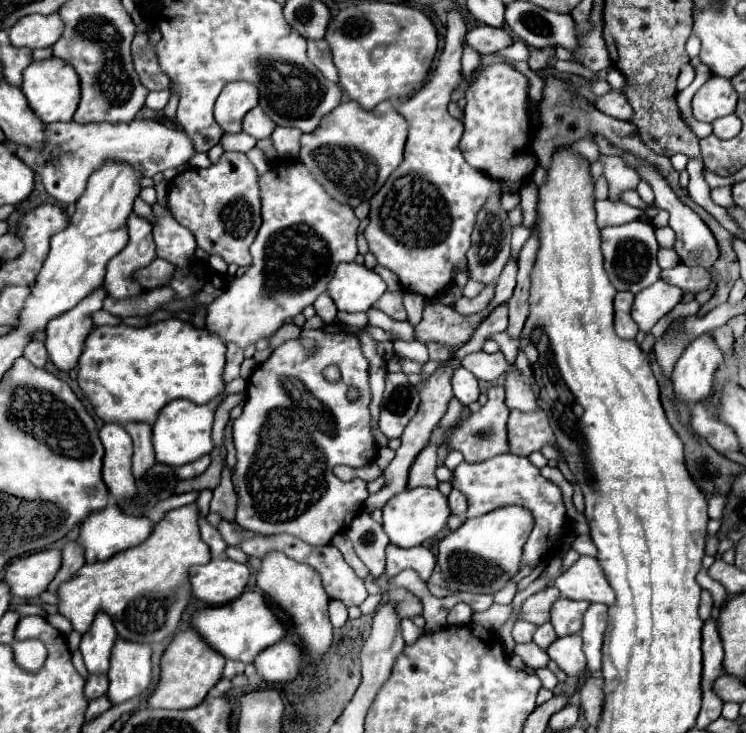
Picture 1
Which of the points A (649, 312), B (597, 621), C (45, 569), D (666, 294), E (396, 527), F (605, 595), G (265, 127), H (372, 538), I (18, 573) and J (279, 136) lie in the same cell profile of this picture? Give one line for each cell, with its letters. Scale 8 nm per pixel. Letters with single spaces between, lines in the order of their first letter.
A D
B
C I
E
F
G
H
J

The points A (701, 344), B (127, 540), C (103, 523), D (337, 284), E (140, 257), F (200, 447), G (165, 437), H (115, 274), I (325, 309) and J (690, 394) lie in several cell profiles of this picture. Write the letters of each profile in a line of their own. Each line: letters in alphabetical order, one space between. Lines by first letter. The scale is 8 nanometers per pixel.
A J
B C
D
E H
F G
I

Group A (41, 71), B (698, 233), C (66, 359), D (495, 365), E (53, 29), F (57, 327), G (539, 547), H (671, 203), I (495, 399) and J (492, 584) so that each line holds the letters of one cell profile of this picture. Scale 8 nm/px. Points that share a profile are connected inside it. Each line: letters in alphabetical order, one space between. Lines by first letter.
A
B H
C F
D
E
G
I
J

